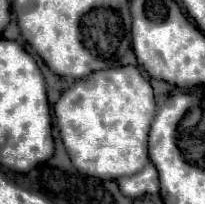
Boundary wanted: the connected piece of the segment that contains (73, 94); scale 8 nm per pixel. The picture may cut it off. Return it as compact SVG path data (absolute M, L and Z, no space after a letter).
M138 66L94 72L62 92L54 104L56 124L74 168L100 180L118 180L148 164L148 130L156 112L150 82Z

